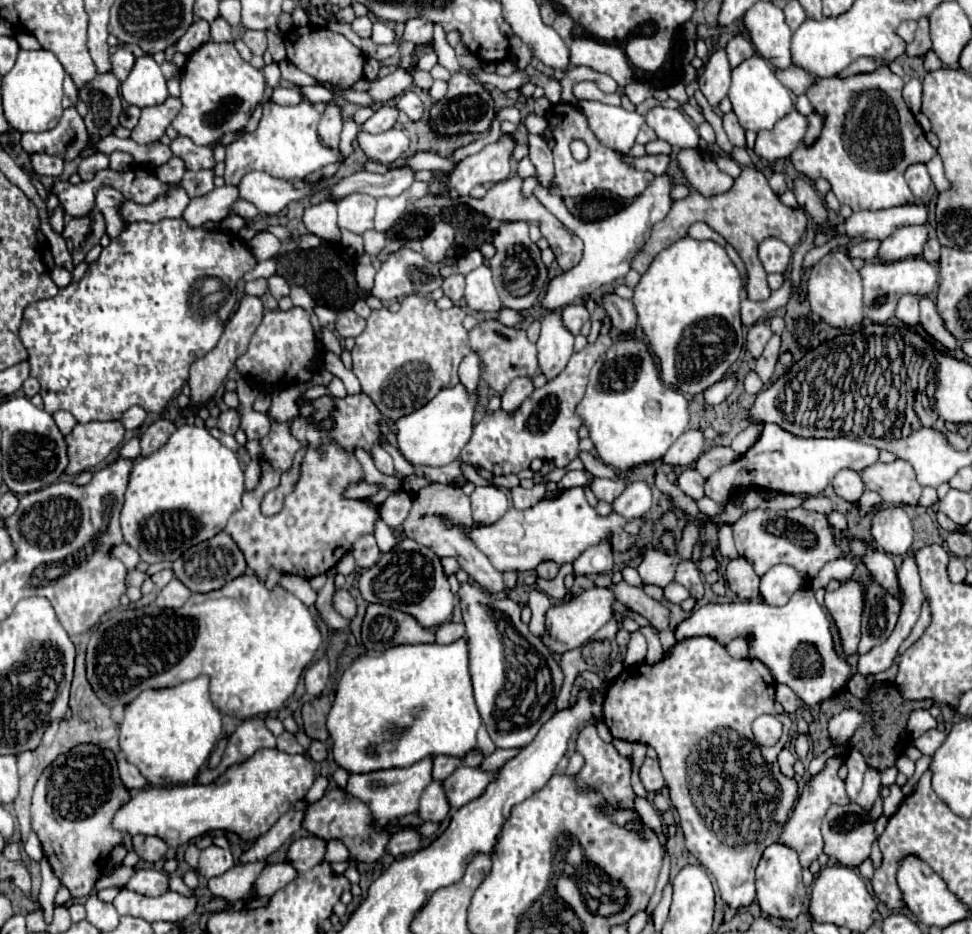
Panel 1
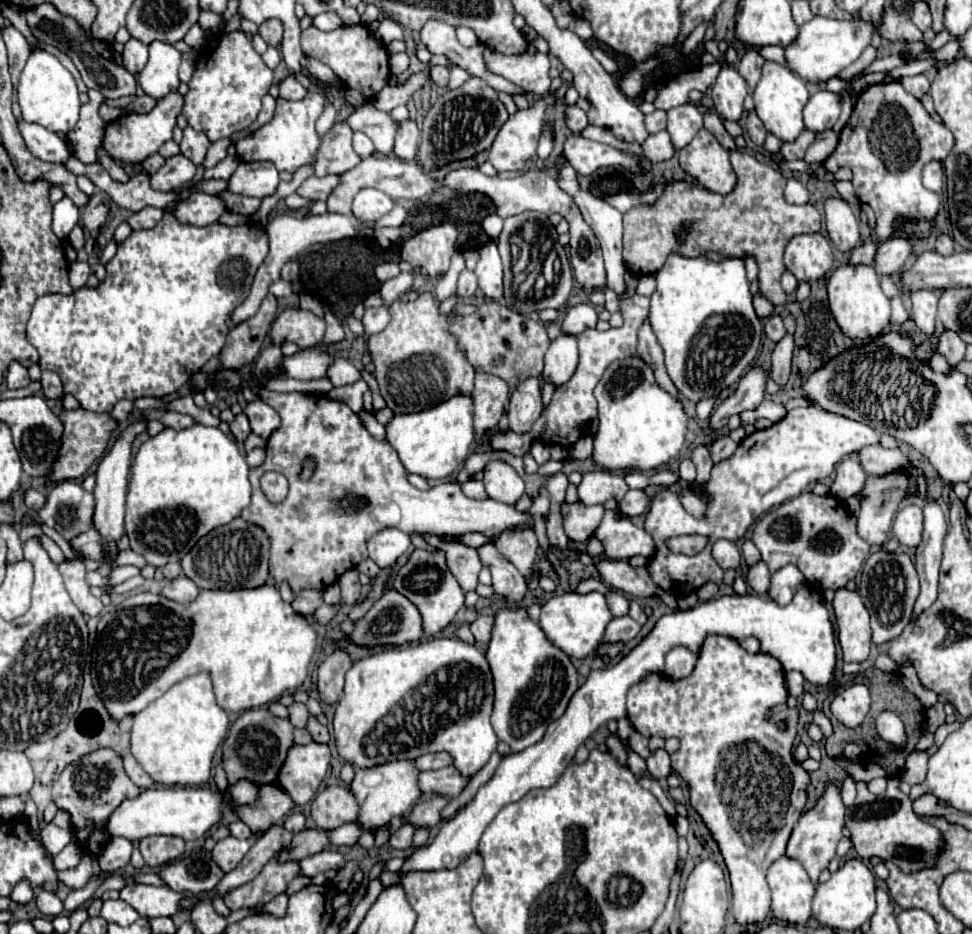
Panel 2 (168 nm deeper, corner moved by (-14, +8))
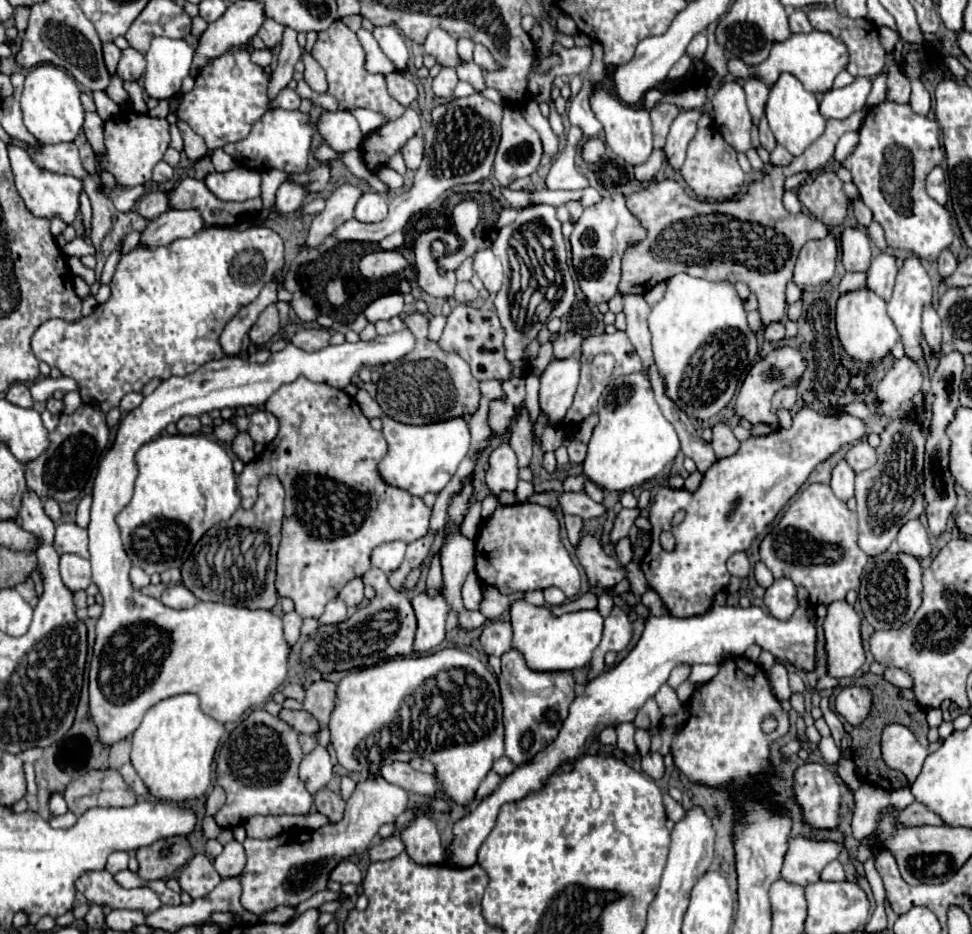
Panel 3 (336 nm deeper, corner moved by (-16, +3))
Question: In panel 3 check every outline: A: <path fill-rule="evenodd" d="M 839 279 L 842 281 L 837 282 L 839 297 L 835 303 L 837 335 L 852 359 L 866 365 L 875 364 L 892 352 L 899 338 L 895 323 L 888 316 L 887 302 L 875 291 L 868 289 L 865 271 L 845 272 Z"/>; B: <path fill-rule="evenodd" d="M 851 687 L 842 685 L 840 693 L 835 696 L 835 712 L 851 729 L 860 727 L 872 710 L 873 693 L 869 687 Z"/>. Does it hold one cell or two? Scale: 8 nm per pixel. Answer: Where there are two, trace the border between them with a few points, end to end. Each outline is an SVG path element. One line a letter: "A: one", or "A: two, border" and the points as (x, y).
A: two, border (867, 286), (856, 287), (853, 290), (847, 290), (839, 294)
B: one

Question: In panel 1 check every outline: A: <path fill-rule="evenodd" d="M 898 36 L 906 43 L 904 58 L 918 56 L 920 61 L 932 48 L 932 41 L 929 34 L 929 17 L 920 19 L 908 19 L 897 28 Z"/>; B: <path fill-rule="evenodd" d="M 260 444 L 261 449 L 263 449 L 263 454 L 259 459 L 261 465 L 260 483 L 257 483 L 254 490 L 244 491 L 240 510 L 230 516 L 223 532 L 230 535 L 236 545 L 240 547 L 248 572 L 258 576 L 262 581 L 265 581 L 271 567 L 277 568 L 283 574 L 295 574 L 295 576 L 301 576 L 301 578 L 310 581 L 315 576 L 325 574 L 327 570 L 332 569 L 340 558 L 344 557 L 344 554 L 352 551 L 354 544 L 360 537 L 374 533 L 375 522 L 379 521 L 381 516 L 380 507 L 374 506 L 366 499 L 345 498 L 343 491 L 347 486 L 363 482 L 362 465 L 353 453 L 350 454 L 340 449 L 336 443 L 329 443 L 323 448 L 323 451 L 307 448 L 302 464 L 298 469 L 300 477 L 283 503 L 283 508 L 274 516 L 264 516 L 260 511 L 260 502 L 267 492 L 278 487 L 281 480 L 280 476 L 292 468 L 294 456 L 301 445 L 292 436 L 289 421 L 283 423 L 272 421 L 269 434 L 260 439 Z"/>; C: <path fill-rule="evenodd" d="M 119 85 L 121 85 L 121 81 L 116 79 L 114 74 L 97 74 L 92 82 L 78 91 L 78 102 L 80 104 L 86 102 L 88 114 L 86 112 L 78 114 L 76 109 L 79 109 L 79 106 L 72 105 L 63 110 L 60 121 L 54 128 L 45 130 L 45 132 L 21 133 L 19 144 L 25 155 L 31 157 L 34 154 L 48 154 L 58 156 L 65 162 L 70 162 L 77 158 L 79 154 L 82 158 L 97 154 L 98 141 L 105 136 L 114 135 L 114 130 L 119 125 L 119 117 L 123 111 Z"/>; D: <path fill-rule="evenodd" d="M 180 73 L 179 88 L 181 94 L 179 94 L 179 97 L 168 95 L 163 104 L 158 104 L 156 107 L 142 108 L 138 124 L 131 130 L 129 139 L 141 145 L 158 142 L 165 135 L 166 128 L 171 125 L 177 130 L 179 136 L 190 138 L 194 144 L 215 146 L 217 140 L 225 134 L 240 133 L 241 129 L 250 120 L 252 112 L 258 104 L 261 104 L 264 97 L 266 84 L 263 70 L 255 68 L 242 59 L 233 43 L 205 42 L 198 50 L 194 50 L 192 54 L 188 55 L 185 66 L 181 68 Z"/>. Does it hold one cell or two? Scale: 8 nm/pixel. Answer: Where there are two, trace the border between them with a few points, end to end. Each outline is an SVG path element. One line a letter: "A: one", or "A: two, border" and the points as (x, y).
A: two, border (917, 19), (914, 36), (906, 45)
B: one
C: two, border (84, 114), (82, 121), (87, 133), (87, 140), (79, 153)
D: two, border (180, 97), (180, 109), (171, 120), (171, 124)

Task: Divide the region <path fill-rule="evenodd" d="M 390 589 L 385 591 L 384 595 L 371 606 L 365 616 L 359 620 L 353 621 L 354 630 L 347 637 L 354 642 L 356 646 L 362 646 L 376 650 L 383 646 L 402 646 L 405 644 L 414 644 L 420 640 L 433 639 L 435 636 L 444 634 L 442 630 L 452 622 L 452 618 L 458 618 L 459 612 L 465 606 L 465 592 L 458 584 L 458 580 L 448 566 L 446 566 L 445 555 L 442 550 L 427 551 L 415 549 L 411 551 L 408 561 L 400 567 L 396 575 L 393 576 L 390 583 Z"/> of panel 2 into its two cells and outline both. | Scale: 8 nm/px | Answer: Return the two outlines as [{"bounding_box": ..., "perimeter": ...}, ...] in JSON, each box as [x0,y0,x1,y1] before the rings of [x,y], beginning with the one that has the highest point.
[{"bounding_box":[390,549,465,639],"perimeter":[[[421,549],[411,551],[406,564],[400,567],[391,579],[390,587],[406,596],[418,608],[425,639],[433,639],[444,634],[442,630],[452,622],[454,616],[458,618],[459,612],[465,606],[465,592],[462,591],[452,572],[448,570],[444,552],[440,549],[433,552]]]},{"bounding_box":[347,588,423,650],"perimeter":[[[390,588],[371,606],[365,616],[353,621],[354,630],[347,637],[356,646],[376,650],[383,646],[402,646],[423,640],[422,618],[418,608],[403,594]]]}]

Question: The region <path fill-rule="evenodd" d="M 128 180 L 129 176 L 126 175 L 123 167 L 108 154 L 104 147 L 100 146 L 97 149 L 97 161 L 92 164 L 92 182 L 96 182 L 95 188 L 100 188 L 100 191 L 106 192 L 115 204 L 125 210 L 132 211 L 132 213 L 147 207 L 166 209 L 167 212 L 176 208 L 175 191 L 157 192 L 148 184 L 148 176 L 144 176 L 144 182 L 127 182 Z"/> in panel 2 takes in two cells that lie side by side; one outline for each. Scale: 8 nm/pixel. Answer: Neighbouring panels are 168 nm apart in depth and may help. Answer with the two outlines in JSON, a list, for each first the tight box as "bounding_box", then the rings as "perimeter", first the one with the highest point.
[{"bounding_box":[97,146,129,183],"perimeter":[[[100,146],[97,149],[97,162],[110,174],[113,180],[126,183],[129,180],[129,176],[123,170],[123,167],[118,164],[104,147]]]},{"bounding_box":[92,161,177,213],"perimeter":[[[97,161],[92,164],[92,182],[96,182],[95,188],[106,192],[115,204],[132,213],[147,207],[170,212],[177,205],[175,191],[157,192],[148,184],[148,176],[144,176],[144,182],[118,182]]]}]

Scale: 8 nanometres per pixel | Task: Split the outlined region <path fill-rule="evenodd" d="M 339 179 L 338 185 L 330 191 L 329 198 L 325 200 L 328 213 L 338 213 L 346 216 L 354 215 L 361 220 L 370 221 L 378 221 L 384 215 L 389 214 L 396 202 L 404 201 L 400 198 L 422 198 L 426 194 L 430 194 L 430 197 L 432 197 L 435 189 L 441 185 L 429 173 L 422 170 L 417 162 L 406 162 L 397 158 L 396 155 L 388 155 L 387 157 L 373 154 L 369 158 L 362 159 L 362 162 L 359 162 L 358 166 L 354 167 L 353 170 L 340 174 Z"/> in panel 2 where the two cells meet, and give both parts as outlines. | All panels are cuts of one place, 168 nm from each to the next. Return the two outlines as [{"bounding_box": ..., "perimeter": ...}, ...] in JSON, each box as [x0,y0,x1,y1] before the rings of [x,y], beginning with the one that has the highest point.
[{"bounding_box":[325,154,441,216],"perimeter":[[[373,154],[369,158],[362,159],[358,166],[353,170],[346,171],[345,174],[339,175],[338,185],[330,191],[329,198],[325,200],[326,206],[328,206],[328,213],[338,213],[348,216],[352,216],[353,199],[358,191],[372,187],[377,190],[382,190],[387,196],[393,198],[396,202],[402,202],[400,198],[422,198],[426,194],[433,196],[435,189],[441,184],[433,179],[429,173],[422,170],[421,166],[417,162],[406,162],[400,160],[396,155],[378,156]]]},{"bounding_box":[352,187,396,221],"perimeter":[[[368,187],[358,191],[353,199],[352,213],[361,220],[378,221],[392,211],[396,201],[382,190]]]}]

